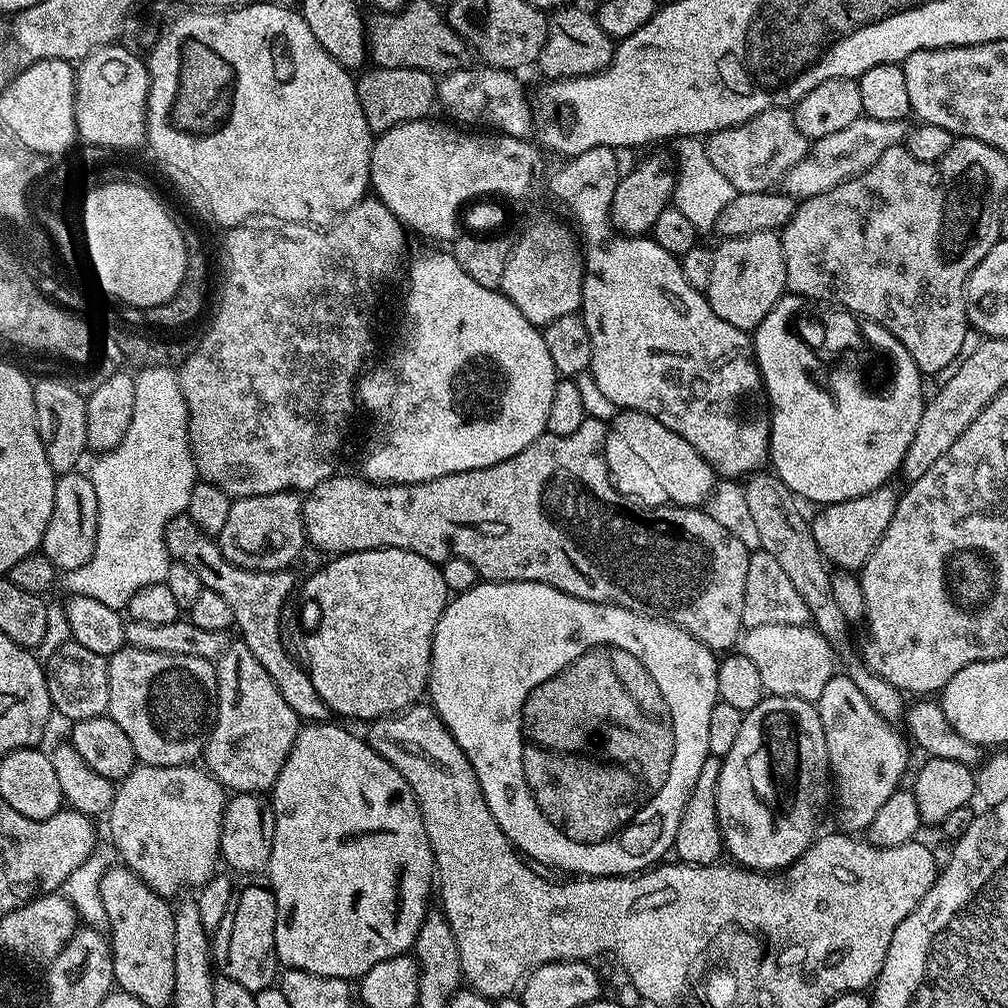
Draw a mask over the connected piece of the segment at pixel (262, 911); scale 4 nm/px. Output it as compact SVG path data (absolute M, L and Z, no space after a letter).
M244 874L235 881L230 898L230 906L226 906L226 915L222 917L222 926L211 937L212 959L217 973L234 982L238 986L246 986L253 994L273 987L278 980L278 961L274 946L274 926L276 925L276 899L272 884L264 874Z

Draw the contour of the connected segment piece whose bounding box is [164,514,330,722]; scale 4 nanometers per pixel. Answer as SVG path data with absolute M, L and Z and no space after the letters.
M187 515L176 516L166 526L166 550L173 561L178 564L190 566L194 574L206 588L222 594L230 610L234 610L234 625L240 628L239 639L262 662L266 674L274 678L274 686L278 686L282 698L286 698L290 710L304 722L324 722L329 719L330 713L326 702L314 690L314 682L308 677L307 671L302 667L301 661L295 660L293 653L282 642L280 637L280 615L285 604L289 603L288 596L297 587L296 580L291 571L282 572L255 572L234 566L222 554L219 543L208 533L203 532L197 524Z

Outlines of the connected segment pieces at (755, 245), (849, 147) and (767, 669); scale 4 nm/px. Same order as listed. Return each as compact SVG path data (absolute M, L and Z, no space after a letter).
M755 232L745 236L729 236L719 241L712 253L709 284L706 295L714 314L730 326L755 330L762 318L770 314L774 302L785 295L788 288L786 258L782 250L780 232Z
M861 114L850 126L845 126L834 134L826 134L826 138L811 141L810 150L798 166L794 166L785 174L782 181L783 191L793 198L808 200L811 196L826 194L842 182L855 176L862 176L886 154L886 150L903 145L909 132L909 125L904 120L894 122L878 122L874 118Z
M781 624L754 627L743 635L740 648L744 656L750 658L754 666L758 666L762 686L765 693L770 696L819 701L826 682L830 682L834 674L832 668L834 649L810 624L802 627Z

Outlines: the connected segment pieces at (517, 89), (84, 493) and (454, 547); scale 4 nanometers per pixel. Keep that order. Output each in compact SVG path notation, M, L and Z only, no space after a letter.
M473 66L445 73L437 83L437 101L453 117L450 118L461 125L483 126L506 136L527 137L532 128L532 108L516 76L519 75L507 68L487 66Z
M83 471L66 472L56 477L54 510L44 531L40 548L61 573L67 574L86 566L94 554L98 534L98 494L94 494L91 475Z
M586 419L574 434L539 436L522 454L506 458L506 462L421 484L374 484L360 474L334 474L303 497L307 543L327 554L375 548L410 550L439 565L452 556L466 558L478 570L481 581L525 580L554 586L574 598L617 604L643 616L668 620L717 654L731 649L742 636L742 598L750 549L726 526L718 526L707 510L649 508L623 496L608 474L604 457L607 437L605 421Z

